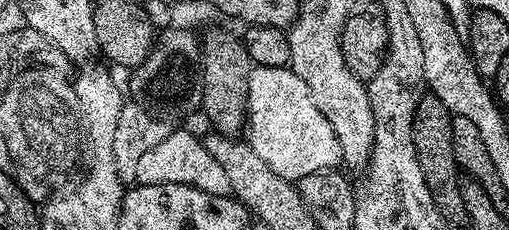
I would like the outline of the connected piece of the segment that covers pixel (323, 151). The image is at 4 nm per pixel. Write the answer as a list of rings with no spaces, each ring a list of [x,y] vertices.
[[[253,67],[248,91],[246,143],[274,174],[293,182],[306,178],[306,174],[335,169],[341,163],[334,126],[322,118],[322,110],[314,106],[306,82],[302,82],[291,67]]]

